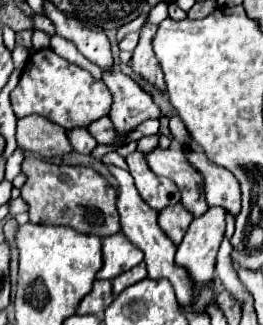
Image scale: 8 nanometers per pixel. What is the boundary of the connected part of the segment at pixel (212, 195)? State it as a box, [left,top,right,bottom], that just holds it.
[183,148,241,216]

